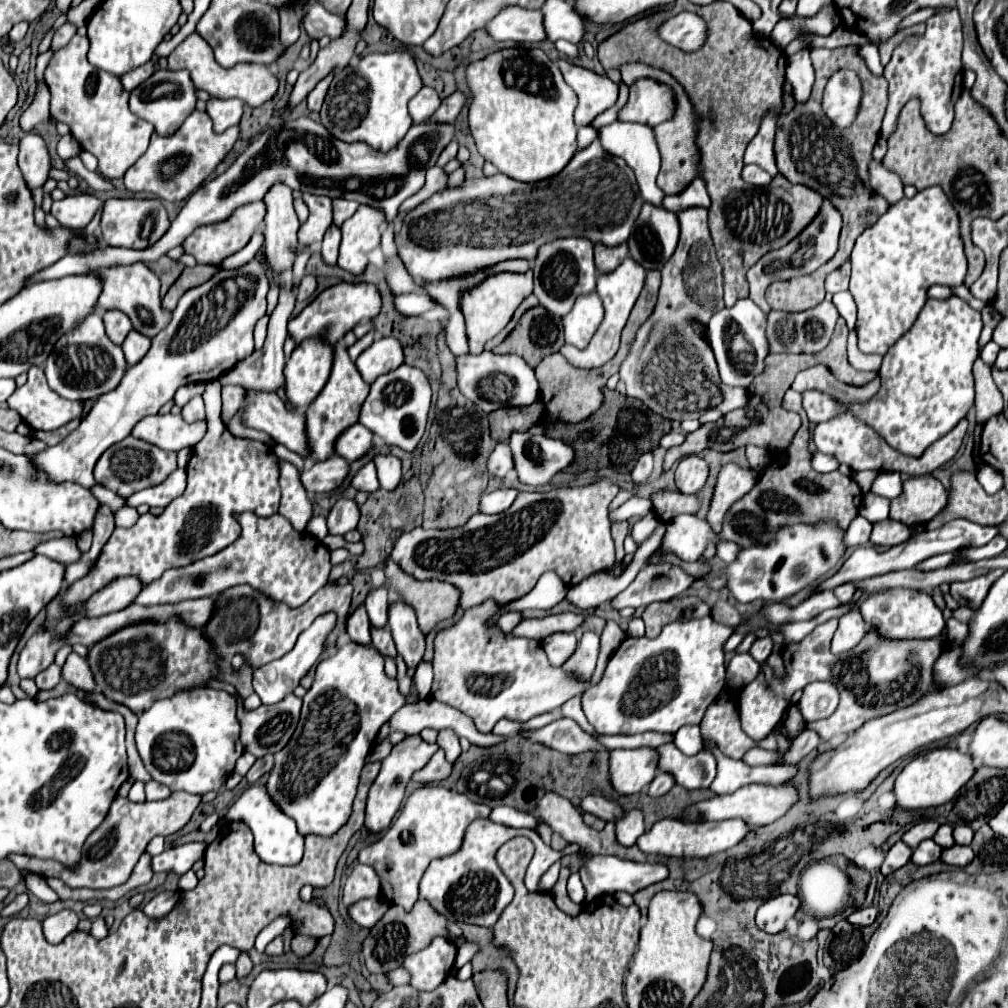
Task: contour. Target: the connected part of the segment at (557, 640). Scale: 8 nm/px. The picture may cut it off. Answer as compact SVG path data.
M555 632L549 634L545 640L541 640L541 646L553 666L561 666L565 658L569 658L571 650L577 646L577 638L573 632Z

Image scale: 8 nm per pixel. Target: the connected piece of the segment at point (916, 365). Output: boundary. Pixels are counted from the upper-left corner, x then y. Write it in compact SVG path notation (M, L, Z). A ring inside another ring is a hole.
M929 298L911 330L883 356L879 392L865 402L841 404L827 392L807 390L803 392L803 408L809 422L825 422L849 412L871 426L897 452L921 456L927 446L953 430L953 426L959 424L973 406L973 362L979 356L981 328L981 314L961 298Z

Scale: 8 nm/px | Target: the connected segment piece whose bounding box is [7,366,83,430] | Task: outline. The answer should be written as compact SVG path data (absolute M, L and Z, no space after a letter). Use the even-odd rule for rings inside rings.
M33 366L29 370L29 378L27 382L17 388L9 398L7 398L7 404L9 408L17 410L21 414L21 418L25 420L27 426L31 426L33 430L55 430L75 418L81 418L83 414L83 402L79 400L67 400L63 396L59 396L57 392L53 392L49 386L47 386L47 380L45 380L45 374L43 374L43 368L39 366Z

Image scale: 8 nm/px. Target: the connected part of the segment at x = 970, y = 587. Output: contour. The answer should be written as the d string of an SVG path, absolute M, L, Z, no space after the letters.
M991 570L989 574L985 576L977 576L977 578L971 578L967 582L953 582L950 584L950 594L953 596L953 600L957 600L959 604L969 604L973 606L973 610L977 610L987 594L987 590L991 588L991 584L1003 574L1003 570Z

